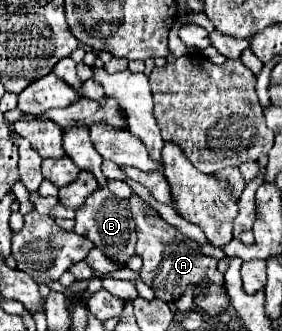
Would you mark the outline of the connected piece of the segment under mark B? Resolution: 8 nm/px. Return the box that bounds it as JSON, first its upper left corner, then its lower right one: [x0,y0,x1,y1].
[74,188,136,266]

